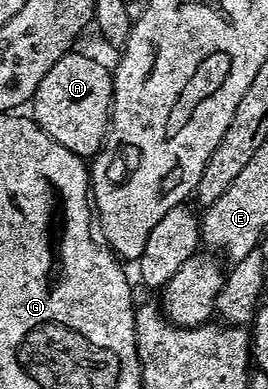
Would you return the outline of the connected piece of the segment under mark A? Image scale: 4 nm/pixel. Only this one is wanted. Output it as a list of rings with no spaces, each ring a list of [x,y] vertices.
[[[68,52],[45,72],[37,92],[29,103],[30,117],[45,133],[53,136],[57,144],[65,144],[69,152],[87,160],[98,154],[101,143],[107,139],[111,125],[112,71],[97,64],[89,56]]]

